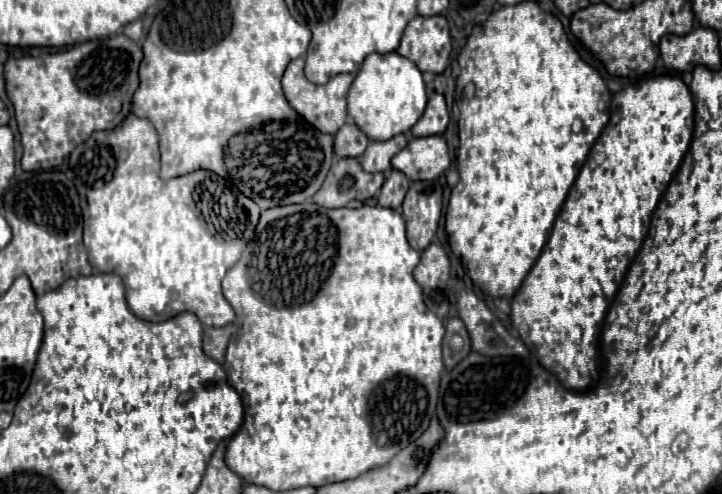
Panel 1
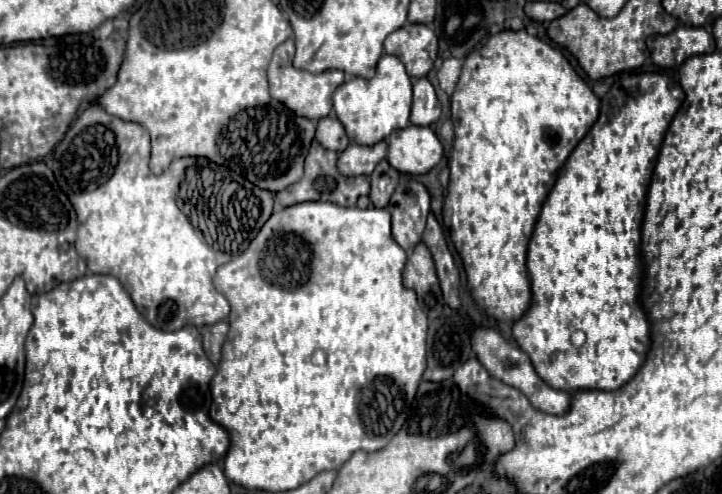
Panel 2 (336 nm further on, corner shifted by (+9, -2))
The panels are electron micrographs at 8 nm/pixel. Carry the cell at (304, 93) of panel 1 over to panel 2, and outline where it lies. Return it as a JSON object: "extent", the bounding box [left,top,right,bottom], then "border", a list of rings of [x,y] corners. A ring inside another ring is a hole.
{"extent":[267,39,345,119],"border":[[[287,39],[283,45],[279,45],[273,53],[273,59],[269,63],[267,69],[267,77],[269,77],[269,93],[273,99],[281,101],[287,109],[291,109],[295,115],[307,117],[307,119],[321,119],[327,117],[333,109],[333,93],[335,89],[345,81],[345,75],[341,71],[325,71],[319,75],[313,75],[309,71],[301,71],[295,69],[291,65],[291,55],[295,53],[295,45],[291,39]]]}

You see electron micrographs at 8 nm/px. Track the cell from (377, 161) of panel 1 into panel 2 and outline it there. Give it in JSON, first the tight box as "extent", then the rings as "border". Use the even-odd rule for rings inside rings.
{"extent":[337,141,387,175],"border":[[[381,141],[377,145],[357,145],[351,143],[349,149],[345,149],[339,155],[337,167],[345,175],[371,175],[377,163],[387,155],[387,143]]]}

